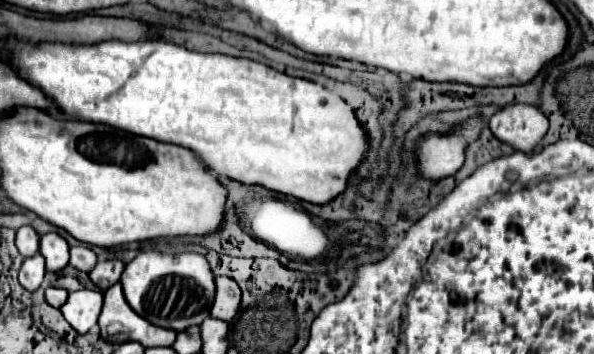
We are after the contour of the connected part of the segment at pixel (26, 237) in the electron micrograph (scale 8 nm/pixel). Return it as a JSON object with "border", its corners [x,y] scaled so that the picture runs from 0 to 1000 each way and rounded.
{"border":[[[42,636],[29,647],[29,703],[39,726],[52,726],[66,709],[66,664],[56,641]]]}

